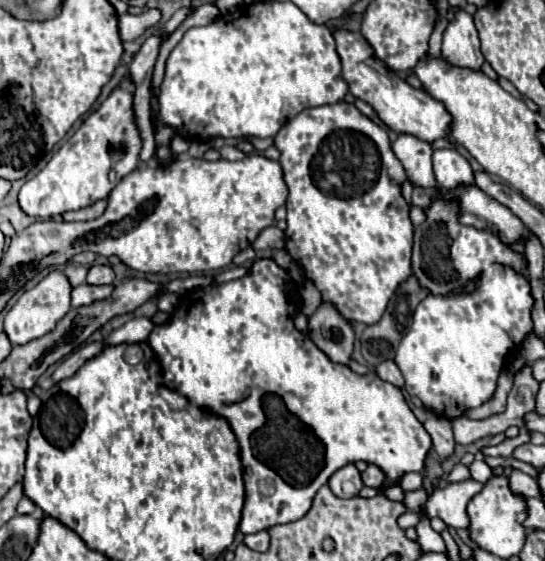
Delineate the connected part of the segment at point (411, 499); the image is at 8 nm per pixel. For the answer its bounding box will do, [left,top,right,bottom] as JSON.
[403,488,427,514]

